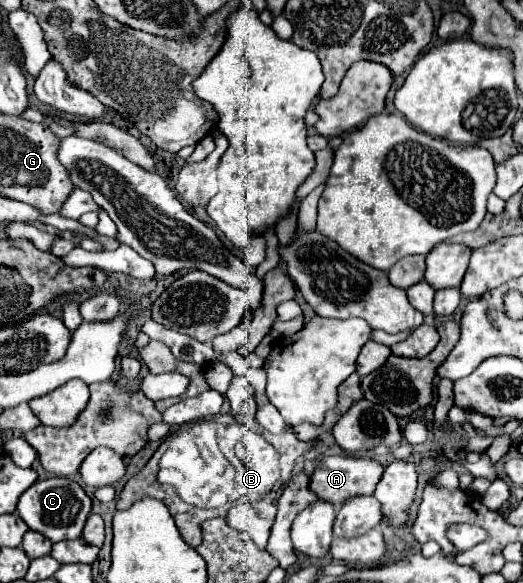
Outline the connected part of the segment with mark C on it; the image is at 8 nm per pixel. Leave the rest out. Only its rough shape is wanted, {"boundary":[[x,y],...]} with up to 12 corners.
{"boundary":[[70,478],[38,480],[18,516],[52,542],[78,538],[92,500]]}

